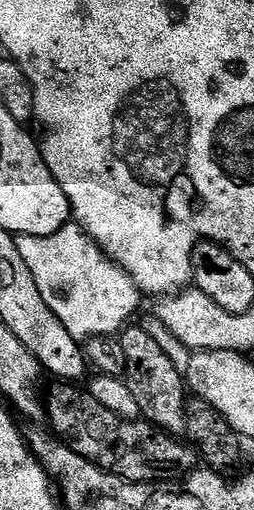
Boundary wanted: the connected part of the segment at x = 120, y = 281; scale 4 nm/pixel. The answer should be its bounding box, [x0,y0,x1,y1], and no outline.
[16,224,143,342]

